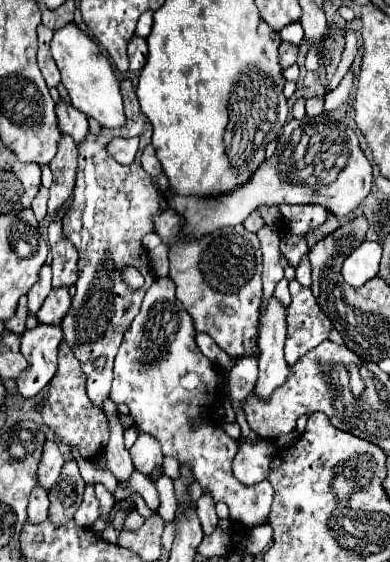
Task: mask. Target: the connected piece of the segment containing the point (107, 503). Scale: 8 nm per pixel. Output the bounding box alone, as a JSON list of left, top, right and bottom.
[94,483,114,519]

